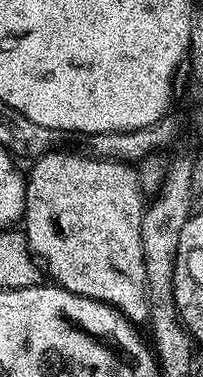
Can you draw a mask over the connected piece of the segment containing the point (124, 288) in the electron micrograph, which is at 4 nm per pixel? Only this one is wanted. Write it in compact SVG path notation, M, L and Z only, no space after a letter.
M53 150L35 161L36 164L29 172L26 172L24 185L24 215L22 217L22 236L26 241L26 248L33 252L44 263L46 271L52 275L51 283L58 288L65 288L70 294L78 294L82 298L100 300L103 304L120 312L125 319L133 325L147 321L150 316L150 301L148 299L148 283L146 282L146 266L142 258L142 214L146 207L146 194L140 189L139 171L131 163L122 160L108 160L91 154L79 156L76 152L64 152L65 150Z

